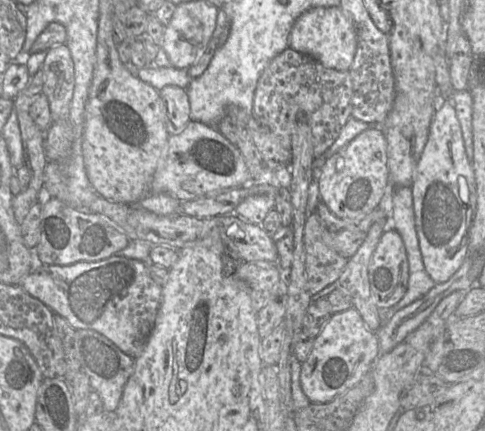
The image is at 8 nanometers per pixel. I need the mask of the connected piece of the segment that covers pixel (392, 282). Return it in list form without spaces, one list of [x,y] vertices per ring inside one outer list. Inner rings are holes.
[[[395,229],[382,234],[368,265],[368,277],[379,309],[393,307],[405,295],[409,263],[403,240]]]

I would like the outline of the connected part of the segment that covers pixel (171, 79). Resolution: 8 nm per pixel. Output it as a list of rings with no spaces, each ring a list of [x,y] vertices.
[[[132,63],[124,65],[131,74],[150,84],[158,91],[169,85],[187,89],[191,82],[187,70],[177,69],[173,66],[167,68],[149,66],[147,68],[138,69]]]

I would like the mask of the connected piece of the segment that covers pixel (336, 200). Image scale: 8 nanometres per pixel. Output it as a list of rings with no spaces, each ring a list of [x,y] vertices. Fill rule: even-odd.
[[[370,128],[358,134],[338,152],[325,160],[318,177],[321,202],[335,216],[342,219],[361,219],[375,209],[390,183],[387,165],[387,140],[381,128]]]

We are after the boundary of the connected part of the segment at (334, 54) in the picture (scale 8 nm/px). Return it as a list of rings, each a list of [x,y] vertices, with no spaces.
[[[340,6],[312,8],[295,21],[290,33],[289,47],[314,58],[327,68],[348,71],[357,49],[356,29]]]

